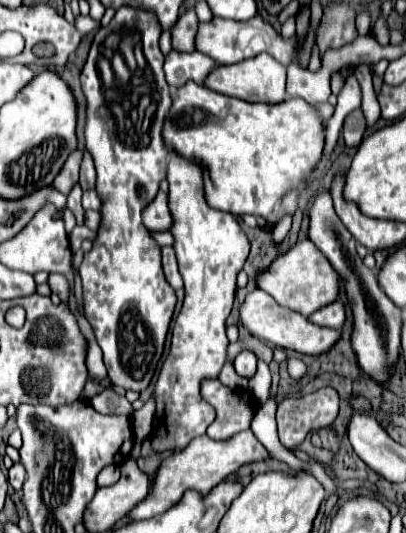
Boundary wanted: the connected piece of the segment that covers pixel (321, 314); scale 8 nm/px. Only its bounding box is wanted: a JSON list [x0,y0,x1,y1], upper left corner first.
[309,300,345,328]

